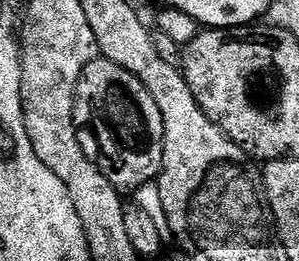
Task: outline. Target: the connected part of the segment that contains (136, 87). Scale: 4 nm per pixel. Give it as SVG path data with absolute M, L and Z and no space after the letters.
M105 58L84 66L74 95L74 123L82 130L90 128L102 151L102 173L118 192L134 194L145 184L157 181L164 162L164 118L160 118L152 94L124 66Z

